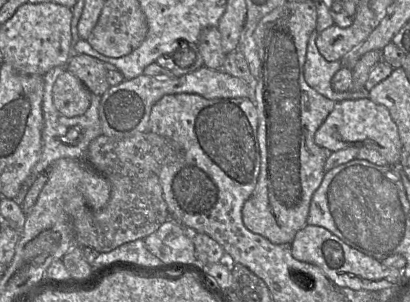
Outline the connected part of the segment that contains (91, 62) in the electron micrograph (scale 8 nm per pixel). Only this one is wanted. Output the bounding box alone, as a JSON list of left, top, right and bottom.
[66,52,110,96]

